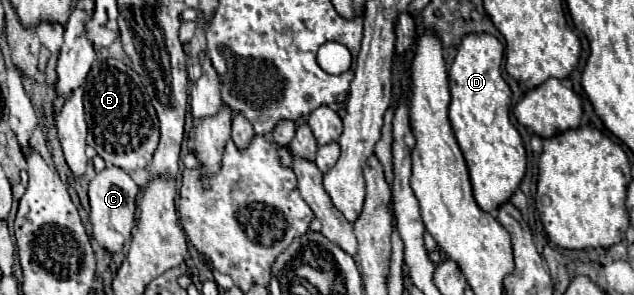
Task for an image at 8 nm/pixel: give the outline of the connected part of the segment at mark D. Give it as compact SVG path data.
M469 34L461 40L457 56L449 68L449 120L469 168L473 196L485 212L495 212L503 206L513 196L527 170L527 154L521 134L511 124L509 116L511 88L501 76L501 62L503 46L495 36Z

